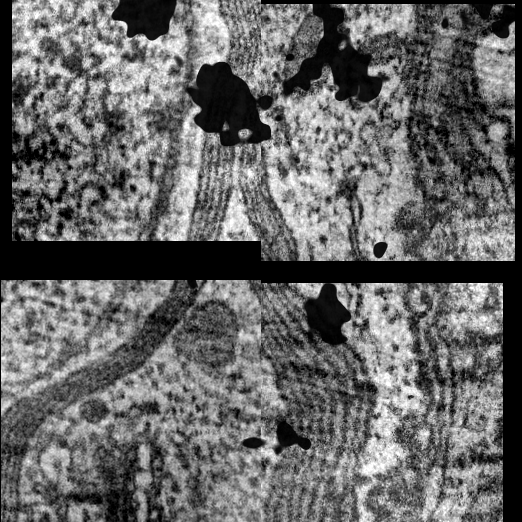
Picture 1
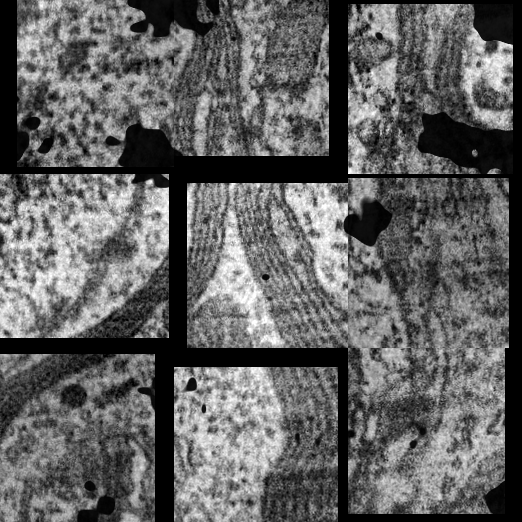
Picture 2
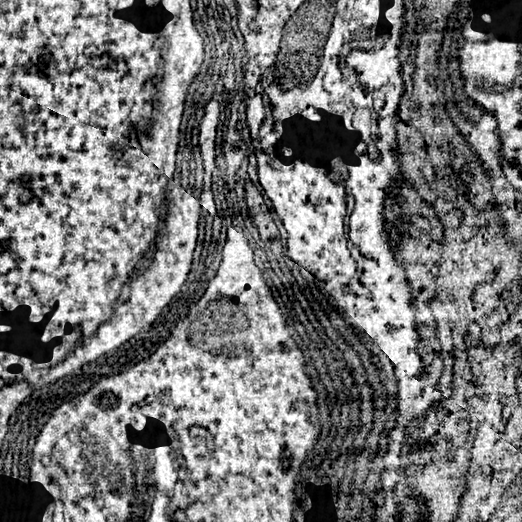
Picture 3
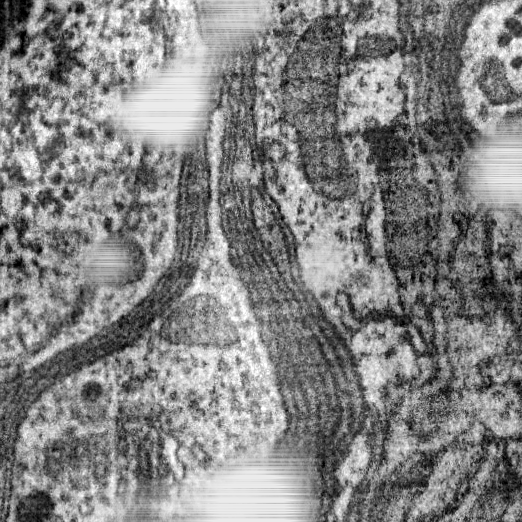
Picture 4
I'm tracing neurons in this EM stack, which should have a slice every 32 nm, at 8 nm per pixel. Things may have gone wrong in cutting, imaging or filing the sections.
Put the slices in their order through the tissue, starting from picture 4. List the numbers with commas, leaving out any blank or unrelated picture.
4, 2, 3, 1

